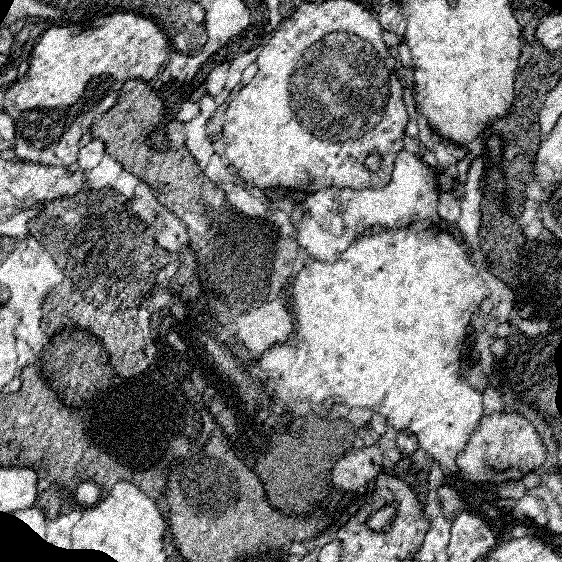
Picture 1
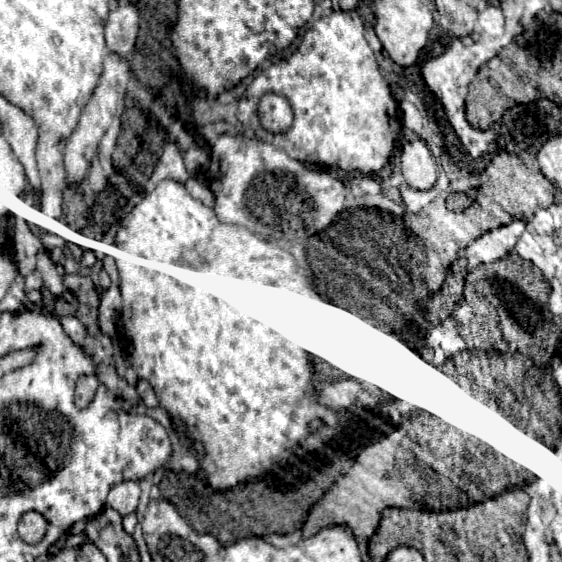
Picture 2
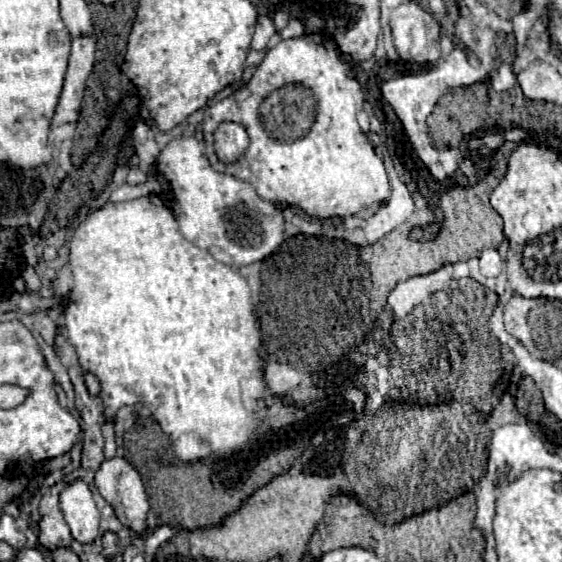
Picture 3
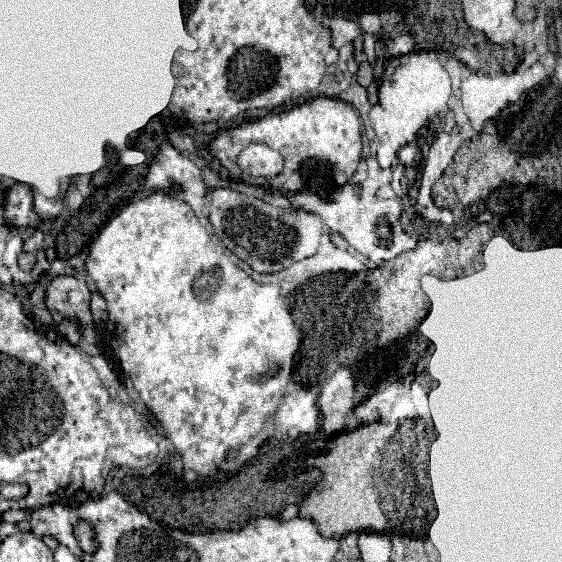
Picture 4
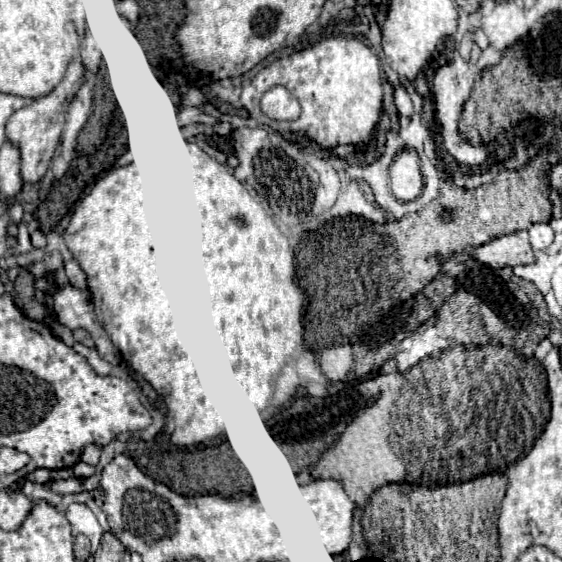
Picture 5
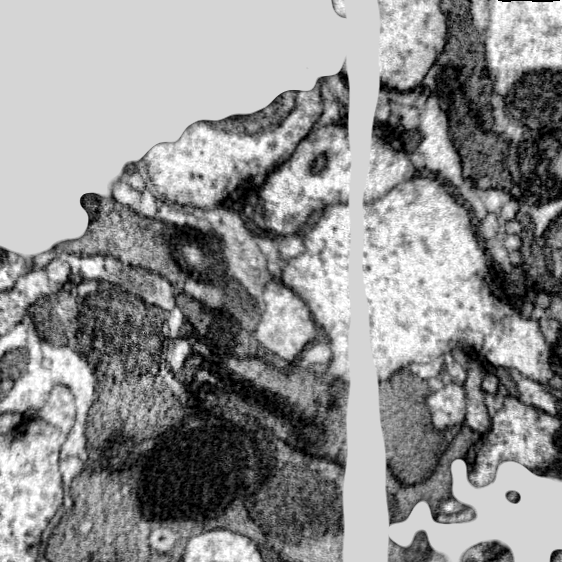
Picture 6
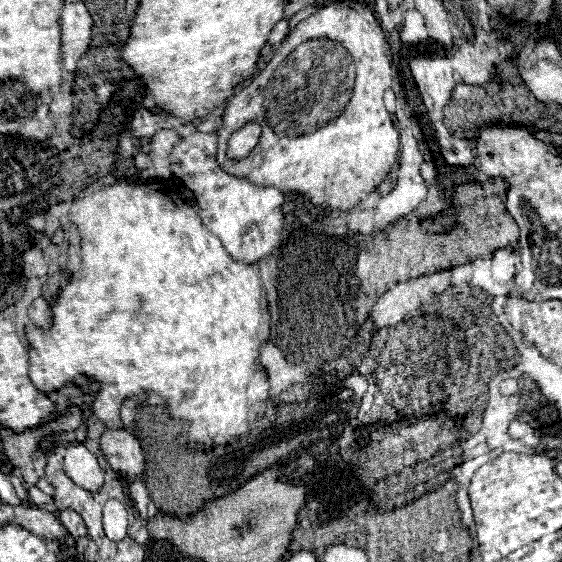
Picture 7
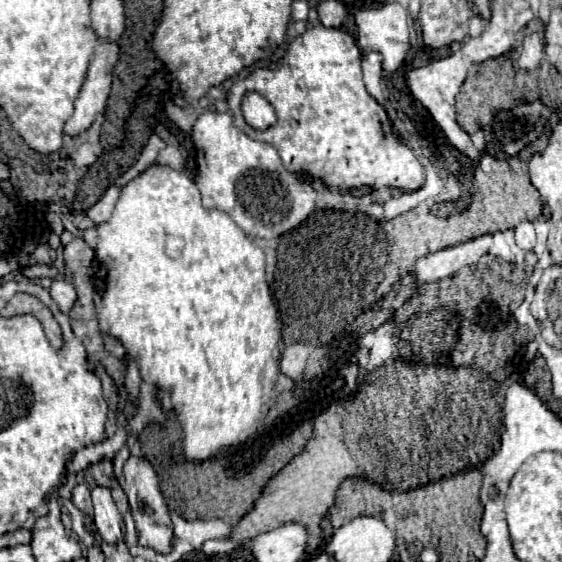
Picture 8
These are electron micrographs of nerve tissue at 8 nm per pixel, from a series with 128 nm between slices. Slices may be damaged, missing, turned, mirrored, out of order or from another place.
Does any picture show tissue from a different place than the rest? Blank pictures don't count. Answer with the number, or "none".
none

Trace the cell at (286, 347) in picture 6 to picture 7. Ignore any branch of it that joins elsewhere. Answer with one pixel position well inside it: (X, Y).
(281, 375)

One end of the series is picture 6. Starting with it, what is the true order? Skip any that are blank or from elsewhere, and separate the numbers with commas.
6, 1, 7, 3, 8, 2, 5, 4

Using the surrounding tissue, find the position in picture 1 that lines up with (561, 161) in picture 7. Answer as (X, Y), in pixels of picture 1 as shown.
(83, 32)

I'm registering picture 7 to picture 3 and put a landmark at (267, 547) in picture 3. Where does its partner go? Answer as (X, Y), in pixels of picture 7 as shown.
(257, 546)

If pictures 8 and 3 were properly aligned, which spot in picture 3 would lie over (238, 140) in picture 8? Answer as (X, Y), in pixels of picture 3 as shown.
(211, 167)

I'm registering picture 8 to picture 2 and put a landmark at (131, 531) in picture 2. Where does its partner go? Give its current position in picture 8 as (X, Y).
(114, 494)

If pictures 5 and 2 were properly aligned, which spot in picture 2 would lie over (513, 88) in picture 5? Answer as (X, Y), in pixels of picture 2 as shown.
(510, 86)

